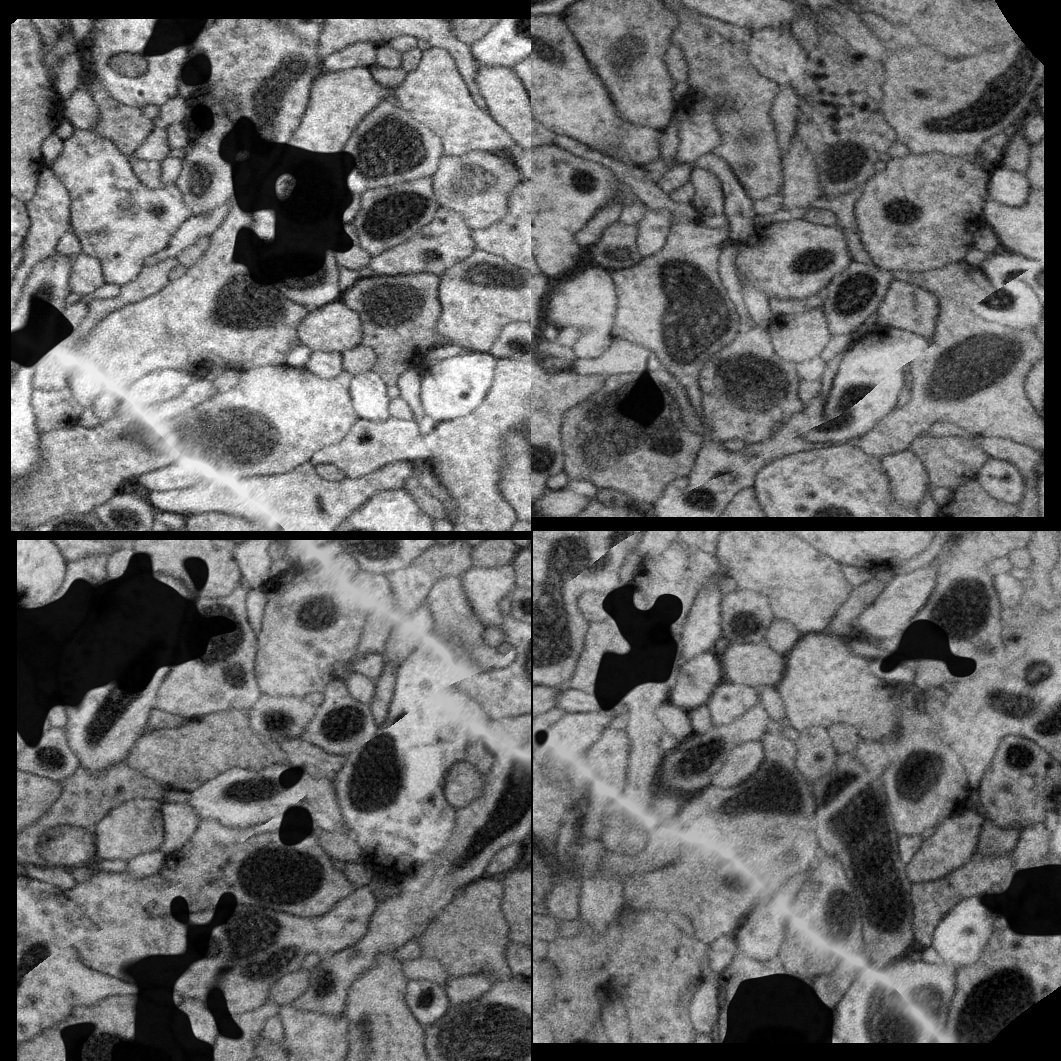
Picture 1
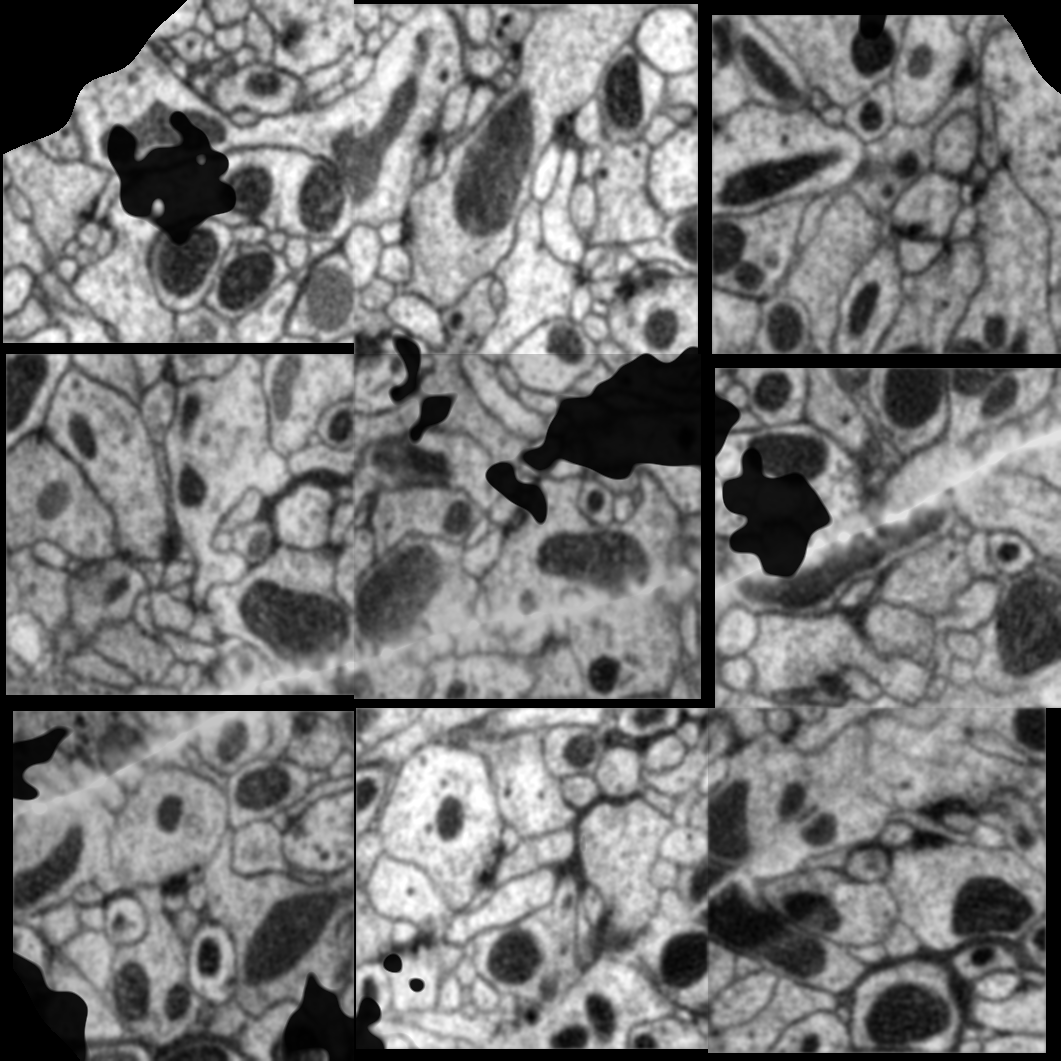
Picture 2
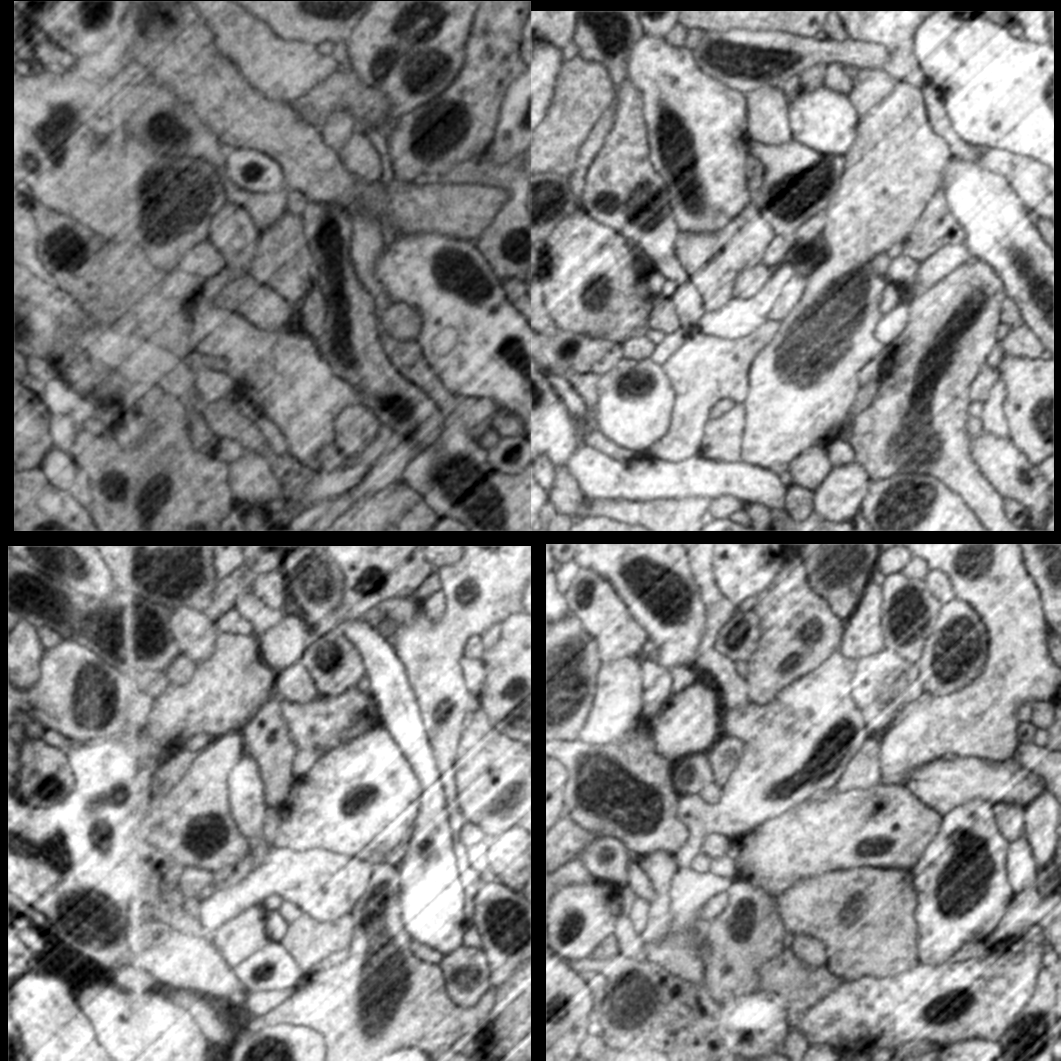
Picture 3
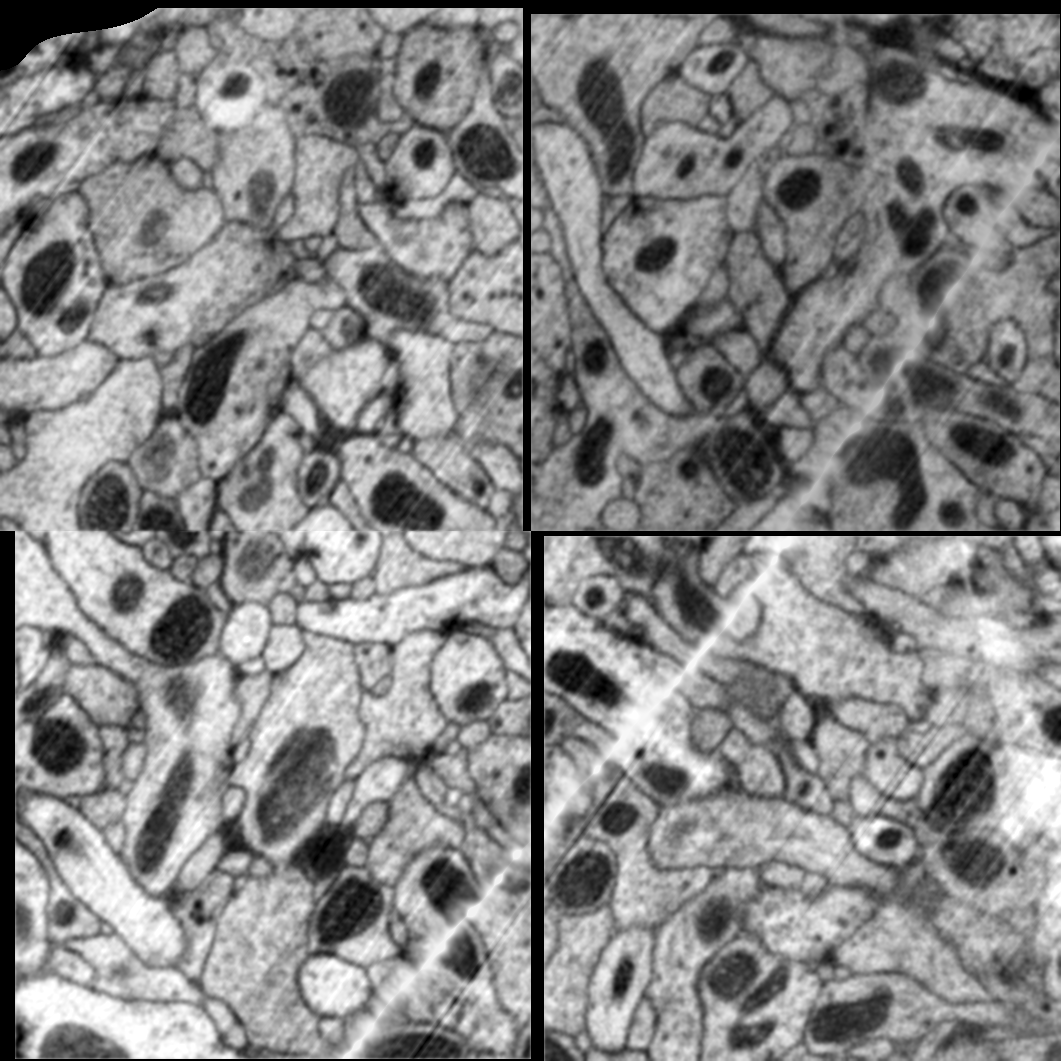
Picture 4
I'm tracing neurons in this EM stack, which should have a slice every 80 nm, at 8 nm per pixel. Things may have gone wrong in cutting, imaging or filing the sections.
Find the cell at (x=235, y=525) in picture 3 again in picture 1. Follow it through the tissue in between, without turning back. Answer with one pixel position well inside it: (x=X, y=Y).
(x=743, y=761)

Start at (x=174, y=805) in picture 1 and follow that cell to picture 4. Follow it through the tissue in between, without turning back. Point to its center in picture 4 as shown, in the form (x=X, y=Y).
(x=640, y=1036)

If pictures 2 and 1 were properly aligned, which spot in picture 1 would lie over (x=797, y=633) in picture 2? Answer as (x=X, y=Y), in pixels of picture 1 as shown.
(x=539, y=781)

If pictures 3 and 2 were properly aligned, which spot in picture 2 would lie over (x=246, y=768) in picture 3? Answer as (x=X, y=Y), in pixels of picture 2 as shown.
(x=540, y=882)

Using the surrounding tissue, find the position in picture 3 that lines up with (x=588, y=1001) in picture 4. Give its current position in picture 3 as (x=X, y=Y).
(x=560, y=82)

